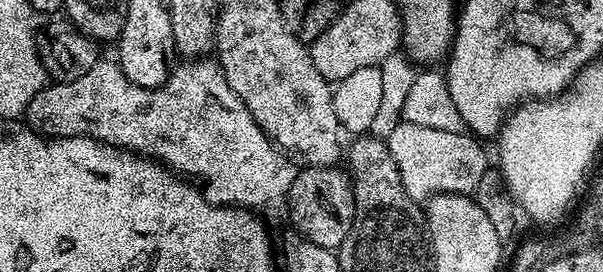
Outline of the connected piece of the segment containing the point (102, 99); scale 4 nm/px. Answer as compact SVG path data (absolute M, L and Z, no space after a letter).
M101 60L97 62L94 68L90 68L90 72L86 72L86 76L78 76L78 80L70 80L69 82L49 84L45 86L42 92L38 92L34 96L34 100L30 100L30 104L28 105L26 111L27 125L44 136L53 134L66 138L97 138L100 142L108 143L109 146L123 148L125 151L135 152L137 155L145 158L151 158L163 164L168 170L175 172L177 175L187 176L189 179L201 178L202 181L208 182L208 187L203 187L203 196L207 202L211 202L214 206L257 208L256 206L264 206L267 202L276 202L279 198L281 201L287 195L291 185L294 184L298 171L297 163L289 155L285 154L283 150L277 148L264 135L262 128L252 119L252 114L246 108L244 101L230 88L223 68L215 61L204 61L208 60L188 60L183 63L185 66L177 65L164 85L159 86L157 90L147 90L130 81L115 61L107 62L107 60Z

